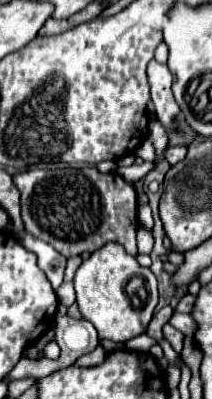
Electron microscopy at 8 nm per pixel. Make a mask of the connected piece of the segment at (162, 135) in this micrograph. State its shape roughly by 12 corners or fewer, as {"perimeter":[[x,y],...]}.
{"perimeter":[[150,121],[148,139],[156,155],[168,145],[168,133],[160,121]]}

